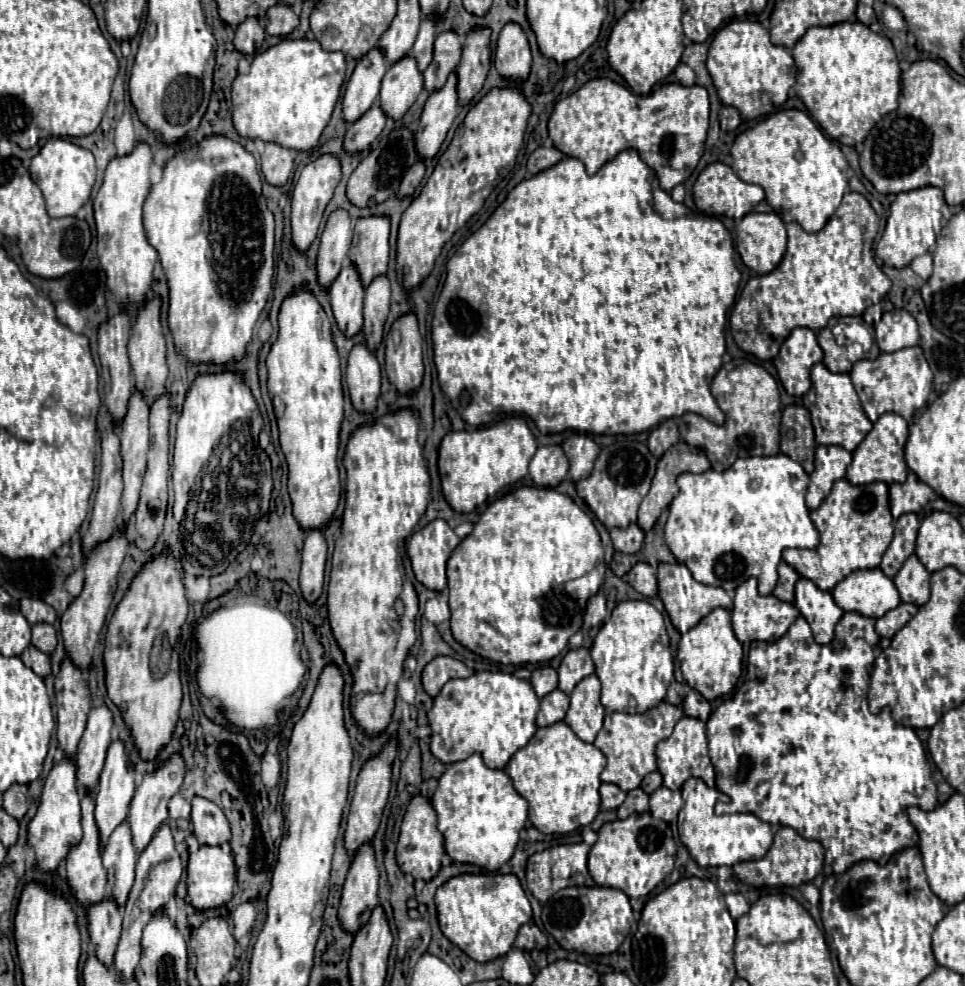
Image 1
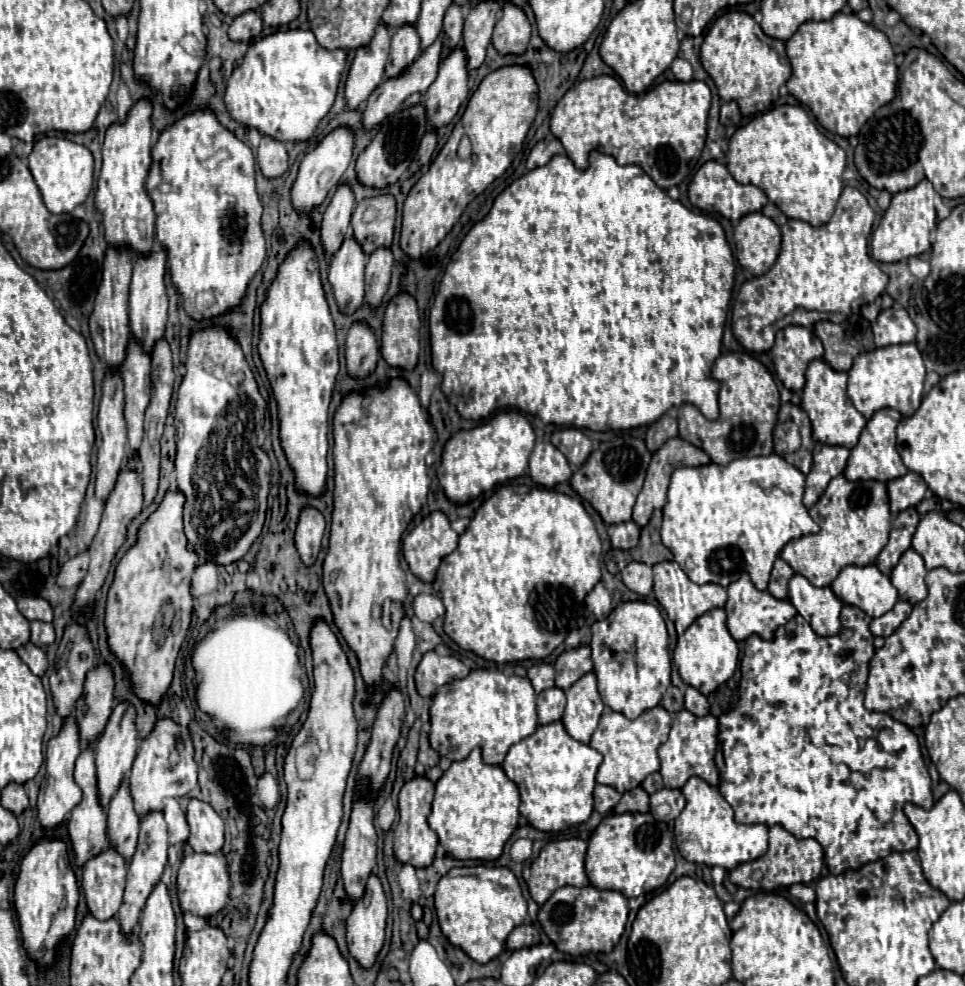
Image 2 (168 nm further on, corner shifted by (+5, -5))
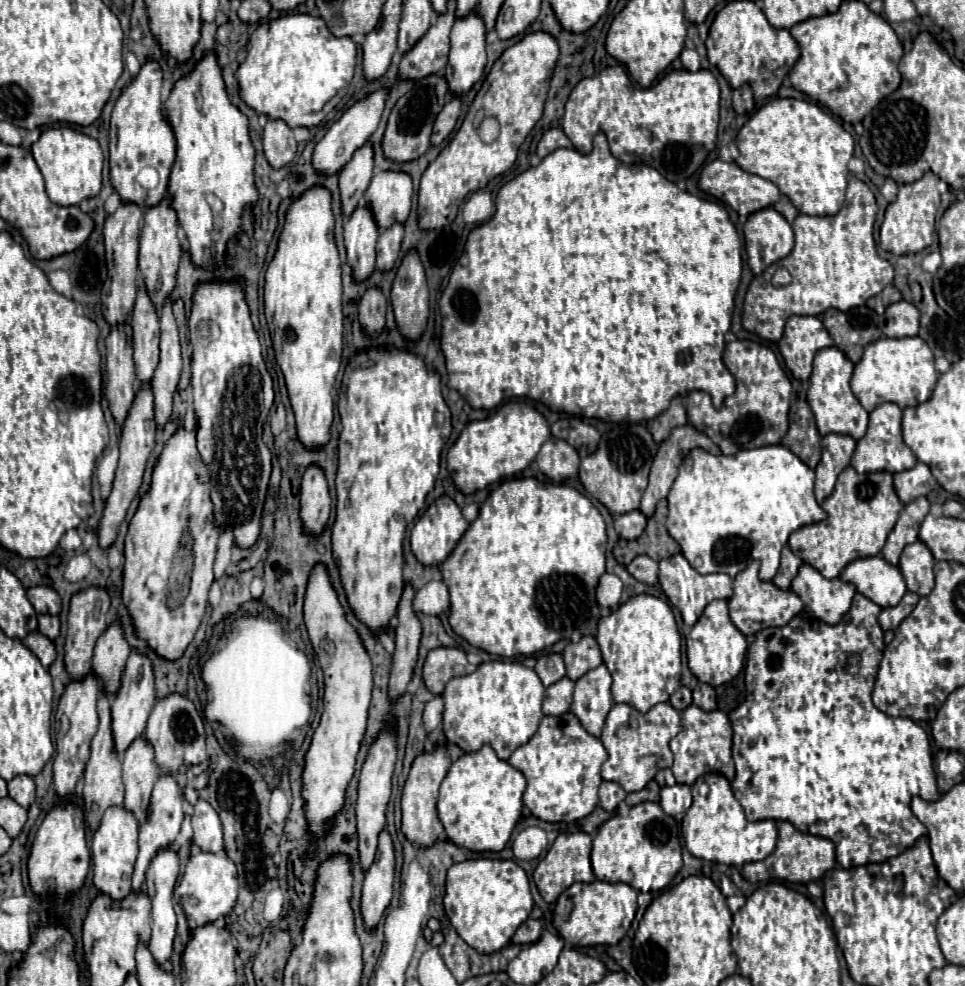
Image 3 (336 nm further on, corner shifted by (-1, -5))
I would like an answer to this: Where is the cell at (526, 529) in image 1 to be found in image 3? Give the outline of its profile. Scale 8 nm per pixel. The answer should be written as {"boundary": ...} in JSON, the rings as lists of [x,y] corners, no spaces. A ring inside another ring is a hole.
{"boundary":[[[534,478],[526,480],[506,480],[498,488],[490,492],[486,502],[480,508],[478,518],[470,524],[466,534],[460,538],[456,550],[442,562],[440,566],[442,580],[446,580],[448,592],[450,592],[450,616],[448,622],[452,630],[462,636],[466,642],[470,642],[476,648],[482,648],[490,654],[496,654],[500,658],[516,658],[516,656],[534,656],[536,652],[550,650],[558,640],[570,638],[572,632],[578,628],[580,620],[590,620],[596,612],[596,600],[594,592],[598,586],[600,576],[606,572],[606,526],[600,516],[600,512],[592,506],[592,502],[580,494],[578,490],[566,486],[566,484],[542,484]]]}

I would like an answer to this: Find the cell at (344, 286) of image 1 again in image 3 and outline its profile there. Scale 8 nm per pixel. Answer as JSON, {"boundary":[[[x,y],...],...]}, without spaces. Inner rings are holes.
{"boundary":[[[356,208],[344,222],[344,246],[348,252],[348,266],[352,268],[352,276],[356,282],[364,282],[374,272],[376,262],[376,238],[378,238],[378,226],[374,222],[374,216],[368,208]]]}

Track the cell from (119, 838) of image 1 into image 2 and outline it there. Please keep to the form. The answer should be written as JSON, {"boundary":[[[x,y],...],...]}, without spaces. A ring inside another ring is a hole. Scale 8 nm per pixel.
{"boundary":[[[122,782],[108,804],[108,838],[116,850],[130,860],[138,842],[140,816],[134,810],[134,800],[128,784]]]}

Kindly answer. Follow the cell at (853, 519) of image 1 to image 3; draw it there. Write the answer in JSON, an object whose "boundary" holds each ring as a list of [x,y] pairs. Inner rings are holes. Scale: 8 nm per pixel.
{"boundary":[[[848,466],[848,470],[844,470],[836,480],[834,492],[822,502],[822,510],[828,514],[828,518],[792,532],[788,546],[824,578],[838,578],[852,560],[878,556],[882,552],[886,538],[900,516],[902,502],[896,498],[892,474],[856,474],[856,470]]]}

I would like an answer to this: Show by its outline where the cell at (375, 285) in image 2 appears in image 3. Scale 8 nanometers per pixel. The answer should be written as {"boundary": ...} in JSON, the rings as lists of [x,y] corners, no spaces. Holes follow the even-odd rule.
{"boundary":[[[394,224],[388,230],[380,232],[378,236],[378,258],[376,258],[376,268],[382,272],[392,270],[398,254],[400,254],[400,244],[402,244],[402,236],[404,236],[404,226],[402,224]]]}

